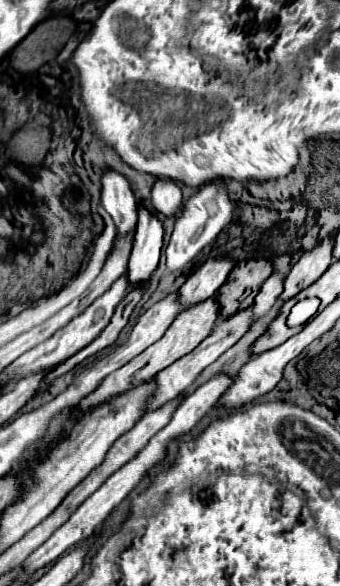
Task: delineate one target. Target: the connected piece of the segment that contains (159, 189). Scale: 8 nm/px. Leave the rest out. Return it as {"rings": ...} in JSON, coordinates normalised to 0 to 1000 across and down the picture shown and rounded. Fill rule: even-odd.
{"rings":[[[468,305],[444,326],[444,350],[479,370],[509,370],[532,353],[532,323],[491,305]]]}

